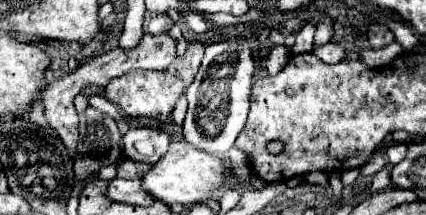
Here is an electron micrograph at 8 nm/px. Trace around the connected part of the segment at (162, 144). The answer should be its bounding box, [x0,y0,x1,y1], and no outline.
[121,128,173,164]

